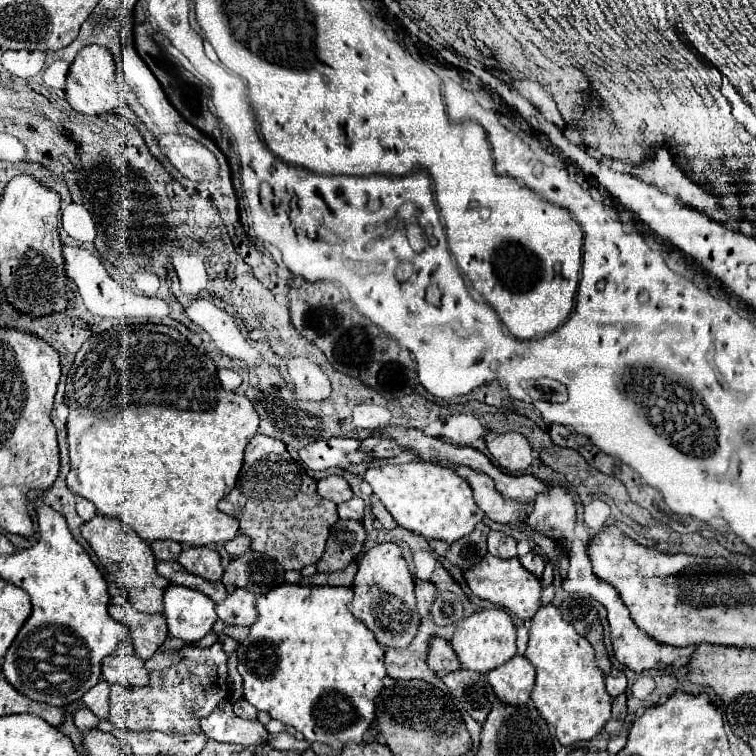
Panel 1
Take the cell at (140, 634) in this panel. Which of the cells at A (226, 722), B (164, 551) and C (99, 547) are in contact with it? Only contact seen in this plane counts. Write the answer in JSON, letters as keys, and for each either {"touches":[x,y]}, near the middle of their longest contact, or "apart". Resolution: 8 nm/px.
{"A":"apart","B":"apart","C":{"touches":[140,610]}}

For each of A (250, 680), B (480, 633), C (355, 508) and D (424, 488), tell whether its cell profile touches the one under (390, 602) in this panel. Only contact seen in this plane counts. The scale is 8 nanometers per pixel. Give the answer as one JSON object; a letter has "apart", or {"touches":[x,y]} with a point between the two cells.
{"A":{"touches":[362,622]},"B":"apart","C":"apart","D":"apart"}

